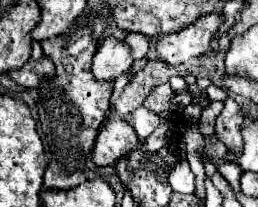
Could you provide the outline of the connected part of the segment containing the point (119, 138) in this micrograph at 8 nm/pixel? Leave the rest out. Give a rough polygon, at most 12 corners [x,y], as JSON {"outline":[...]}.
{"outline":[[112,116],[96,136],[92,158],[114,166],[138,146],[128,122]]}

